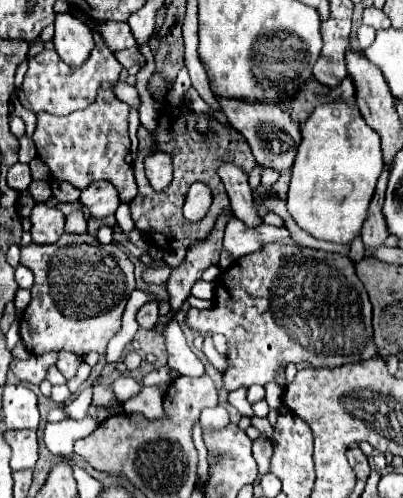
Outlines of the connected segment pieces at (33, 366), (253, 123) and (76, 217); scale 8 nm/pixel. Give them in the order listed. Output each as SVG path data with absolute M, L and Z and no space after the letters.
M48 353L48 355L32 355L26 361L18 361L12 359L10 361L10 371L22 381L22 383L32 383L32 385L40 385L46 377L46 371L50 365L56 363L56 353Z
M214 95L220 103L220 111L228 117L228 121L238 129L250 149L254 159L264 165L272 167L276 171L286 171L294 163L296 149L300 145L300 125L290 119L290 115L280 105L260 105L260 103L246 103L246 99L220 99L220 95Z
M74 209L66 217L66 231L68 233L86 233L86 217L80 209Z

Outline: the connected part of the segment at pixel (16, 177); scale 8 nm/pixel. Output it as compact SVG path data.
M16 163L14 167L10 167L8 171L8 185L14 187L16 191L24 191L30 185L32 177L30 177L30 167L26 163Z

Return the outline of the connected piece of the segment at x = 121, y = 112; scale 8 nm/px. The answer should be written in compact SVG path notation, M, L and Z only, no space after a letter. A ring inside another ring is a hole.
M104 85L102 91L98 91L96 103L84 111L74 111L66 117L40 113L36 131L32 135L38 157L50 167L54 179L68 181L80 191L96 179L106 179L118 189L120 203L130 203L138 193L138 185L134 171L126 161L130 149L128 109L130 107L126 103L114 97L112 85Z

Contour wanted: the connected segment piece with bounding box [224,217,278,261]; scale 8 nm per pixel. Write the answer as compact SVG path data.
M237 218L231 219L225 228L224 245L232 253L234 261L242 255L248 255L260 247L260 243L278 243L278 227L264 225L256 231L248 231L248 227Z

